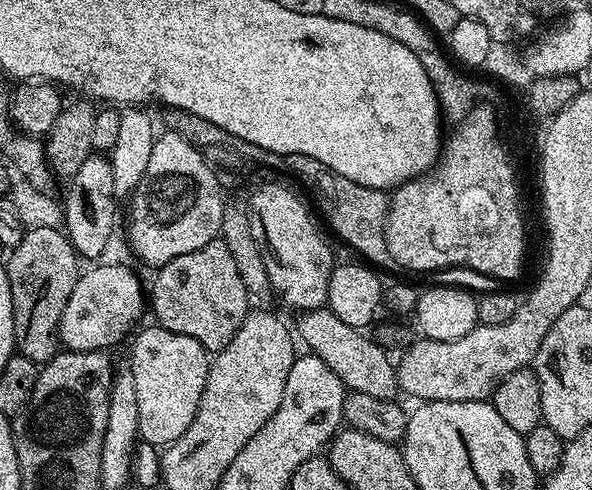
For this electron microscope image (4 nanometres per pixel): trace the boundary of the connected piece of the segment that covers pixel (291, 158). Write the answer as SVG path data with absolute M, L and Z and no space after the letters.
M287 154L278 159L277 169L295 177L313 195L317 207L330 229L351 248L355 249L366 262L372 266L391 267L392 259L387 252L385 239L386 213L389 208L389 197L386 192L373 190L370 187L355 185L354 182L341 178L319 161L306 154Z

